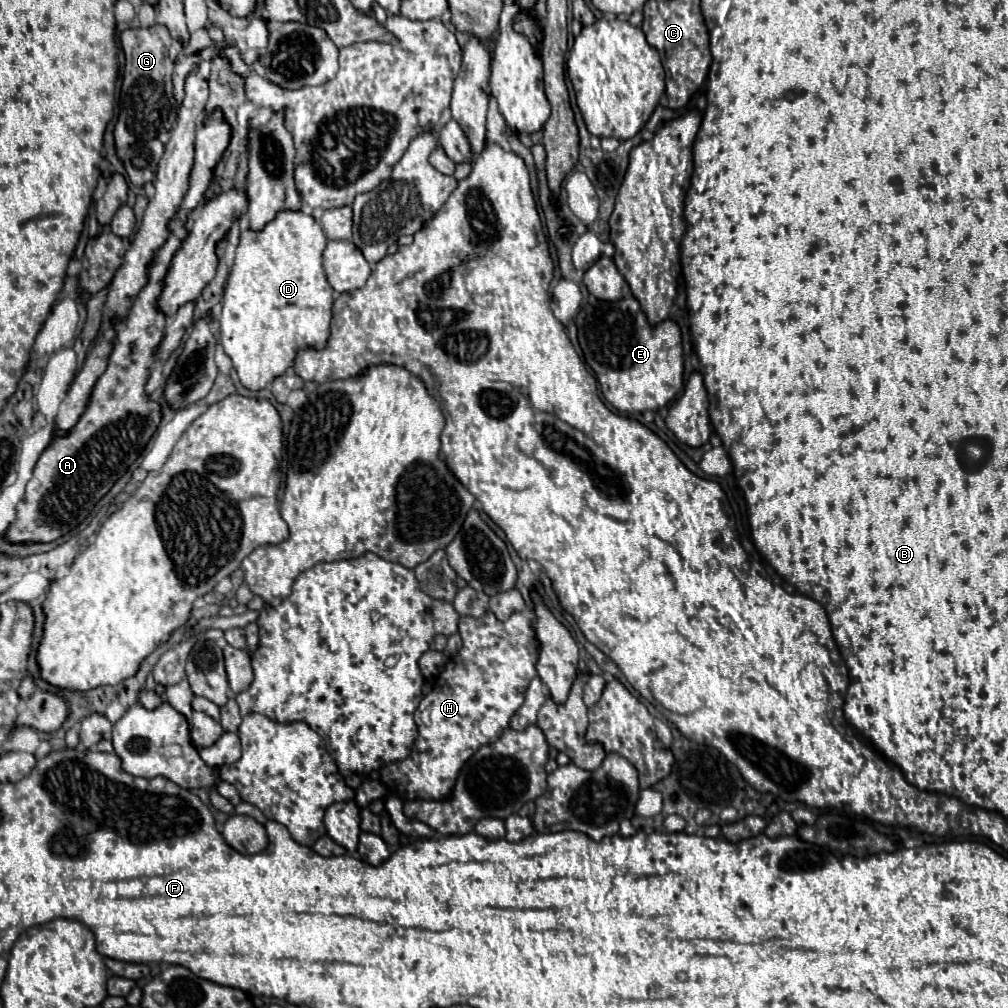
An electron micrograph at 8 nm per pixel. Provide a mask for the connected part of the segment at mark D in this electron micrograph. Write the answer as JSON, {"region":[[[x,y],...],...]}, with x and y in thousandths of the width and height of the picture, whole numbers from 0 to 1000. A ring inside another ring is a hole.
{"region":[[[278,210],[270,220],[264,222],[264,226],[260,230],[250,230],[250,228],[244,228],[240,230],[238,234],[238,242],[236,242],[236,248],[234,248],[234,258],[232,258],[232,264],[228,266],[228,272],[226,272],[226,278],[224,278],[224,286],[222,286],[222,294],[220,294],[220,310],[218,310],[218,337],[220,337],[220,343],[222,343],[222,349],[230,355],[230,361],[236,369],[236,375],[240,379],[240,383],[244,383],[246,387],[250,389],[256,389],[260,385],[264,385],[266,381],[270,381],[272,375],[280,373],[282,369],[286,369],[290,363],[292,363],[292,355],[296,351],[298,345],[310,345],[310,347],[319,347],[325,343],[325,335],[327,335],[327,317],[329,317],[329,302],[331,302],[331,288],[329,284],[325,282],[323,278],[323,272],[321,272],[321,266],[319,266],[319,250],[323,246],[323,234],[317,226],[317,222],[302,212],[302,210]]]}

